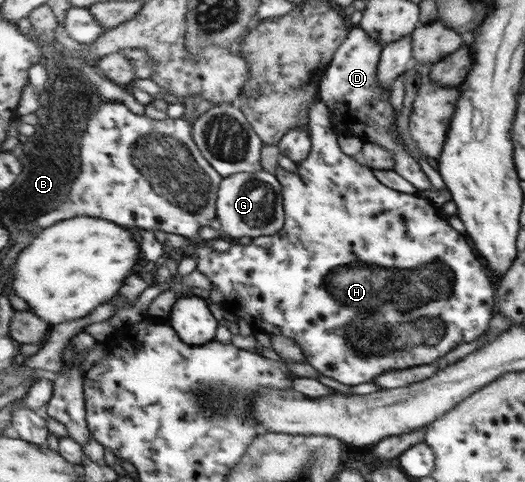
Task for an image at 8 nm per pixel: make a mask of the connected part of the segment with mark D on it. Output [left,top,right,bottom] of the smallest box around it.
[320,25,433,190]

